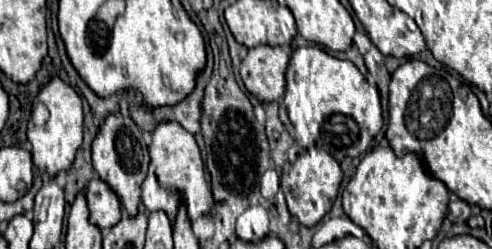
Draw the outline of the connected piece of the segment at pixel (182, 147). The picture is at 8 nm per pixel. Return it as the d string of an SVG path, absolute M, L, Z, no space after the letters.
M169 120L169 122L159 122L155 126L155 130L151 132L149 156L151 156L149 172L141 184L141 202L143 202L145 210L149 210L149 212L163 210L173 224L177 206L179 206L179 198L185 196L189 220L195 220L201 214L209 212L213 198L211 198L211 190L209 190L207 178L205 178L201 150L197 146L195 138L179 122Z

